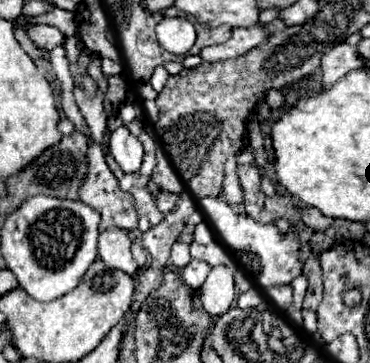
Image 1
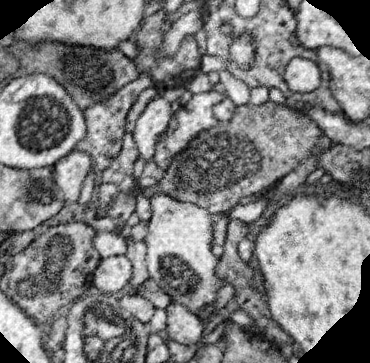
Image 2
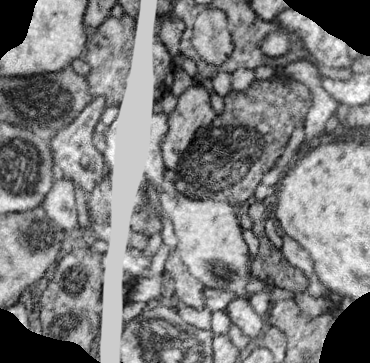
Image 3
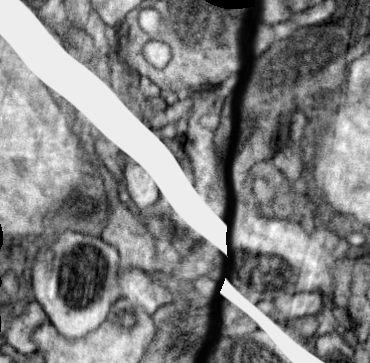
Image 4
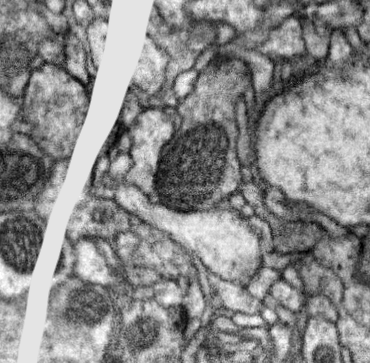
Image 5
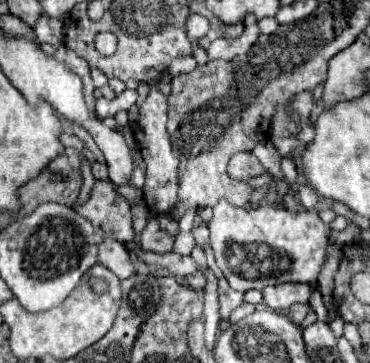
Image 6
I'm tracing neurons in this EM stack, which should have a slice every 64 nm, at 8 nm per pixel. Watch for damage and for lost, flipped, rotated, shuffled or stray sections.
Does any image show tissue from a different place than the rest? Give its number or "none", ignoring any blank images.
none

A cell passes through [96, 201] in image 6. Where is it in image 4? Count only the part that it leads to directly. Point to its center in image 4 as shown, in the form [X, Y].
[136, 246]

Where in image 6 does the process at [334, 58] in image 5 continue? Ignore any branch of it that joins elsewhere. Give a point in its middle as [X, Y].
[345, 81]

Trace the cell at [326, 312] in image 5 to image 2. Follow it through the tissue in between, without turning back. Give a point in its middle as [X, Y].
[208, 357]

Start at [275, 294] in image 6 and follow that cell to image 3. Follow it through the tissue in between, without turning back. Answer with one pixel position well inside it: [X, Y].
[241, 313]

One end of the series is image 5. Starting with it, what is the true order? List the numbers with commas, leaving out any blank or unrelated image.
5, 3, 2, 1, 4, 6

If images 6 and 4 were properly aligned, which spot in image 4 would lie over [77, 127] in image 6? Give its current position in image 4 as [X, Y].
[106, 159]

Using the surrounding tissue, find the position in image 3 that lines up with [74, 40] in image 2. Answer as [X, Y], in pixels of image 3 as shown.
[27, 79]

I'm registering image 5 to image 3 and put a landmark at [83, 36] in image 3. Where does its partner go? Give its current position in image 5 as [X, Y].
[16, 102]

